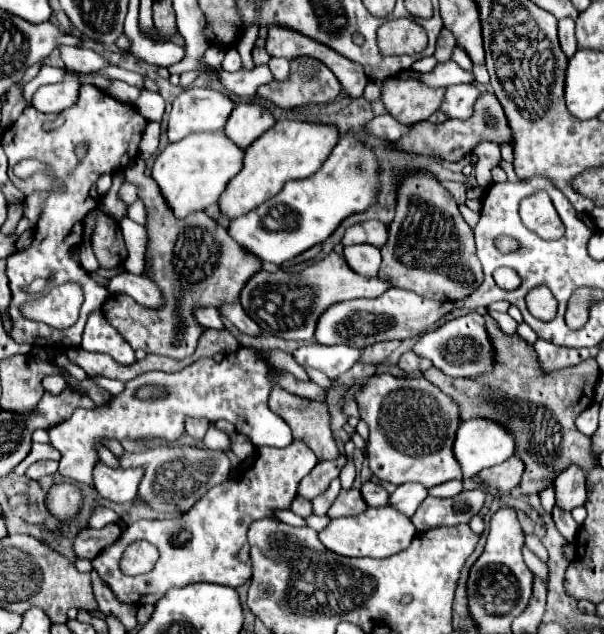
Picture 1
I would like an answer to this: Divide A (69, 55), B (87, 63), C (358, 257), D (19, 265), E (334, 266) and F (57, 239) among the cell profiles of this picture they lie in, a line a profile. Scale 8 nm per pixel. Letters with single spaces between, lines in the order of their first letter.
A B
C
D F
E

